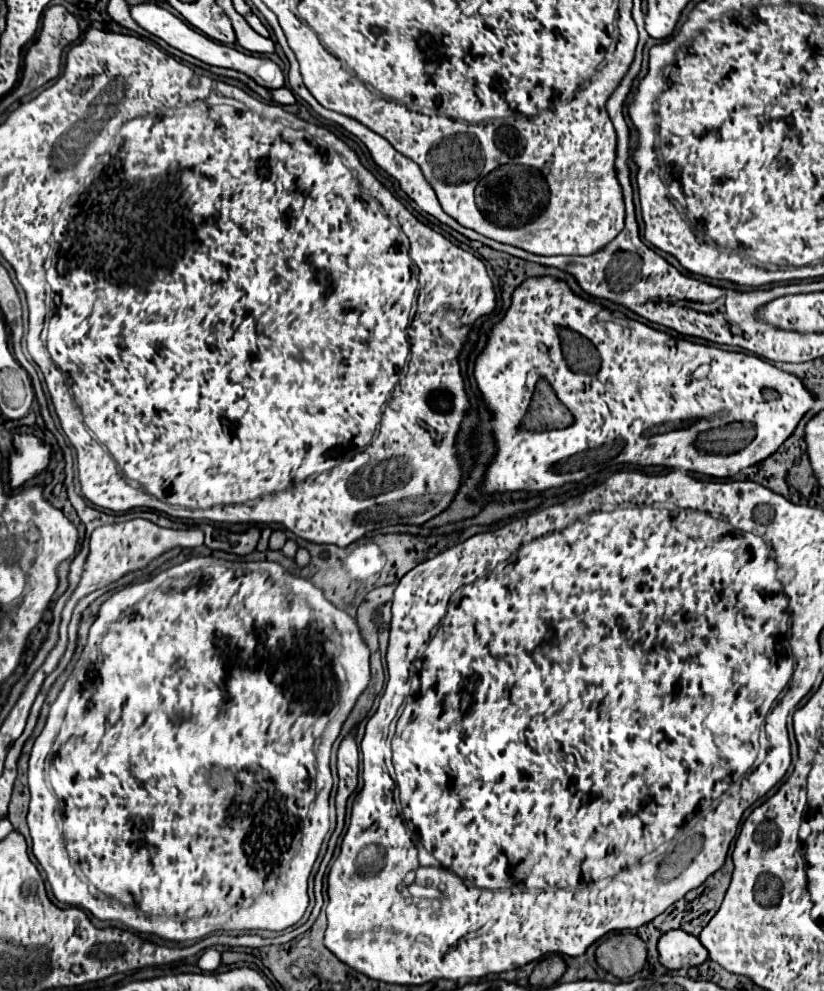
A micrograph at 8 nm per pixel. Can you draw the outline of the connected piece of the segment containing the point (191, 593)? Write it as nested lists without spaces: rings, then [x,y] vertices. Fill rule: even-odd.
[[[198,556],[198,558],[186,560],[178,564],[178,566],[186,566],[184,568],[186,572],[182,570],[182,572],[176,574],[176,566],[172,566],[168,570],[160,572],[160,576],[134,581],[130,586],[114,592],[100,606],[98,618],[96,618],[96,622],[90,628],[88,644],[84,648],[78,664],[74,666],[68,682],[66,682],[66,688],[60,690],[58,698],[50,706],[50,716],[48,716],[46,728],[36,738],[28,761],[28,786],[30,786],[32,798],[30,798],[30,810],[28,810],[26,820],[28,826],[30,826],[30,836],[32,836],[32,852],[34,852],[36,860],[40,862],[40,866],[44,868],[46,878],[48,878],[48,882],[52,886],[52,892],[54,892],[56,900],[64,902],[64,904],[70,904],[70,906],[84,908],[84,910],[92,912],[94,916],[98,916],[98,920],[118,921],[130,930],[142,934],[156,934],[156,936],[160,936],[164,940],[174,940],[174,942],[200,940],[200,938],[216,932],[225,932],[236,936],[245,933],[255,933],[264,937],[264,931],[266,930],[267,934],[278,935],[292,926],[299,925],[300,921],[298,922],[298,920],[304,916],[304,912],[308,908],[308,894],[306,894],[306,890],[308,890],[308,876],[311,874],[312,864],[318,858],[320,846],[322,846],[324,836],[328,834],[330,826],[330,820],[328,820],[328,816],[330,816],[329,798],[332,784],[334,784],[332,782],[332,774],[330,774],[330,752],[332,752],[332,744],[338,738],[340,728],[346,722],[350,710],[354,708],[356,700],[360,698],[360,694],[370,684],[370,650],[368,650],[368,646],[366,646],[366,642],[364,642],[364,638],[360,634],[356,618],[348,616],[346,612],[338,610],[332,602],[328,602],[324,598],[324,592],[320,588],[316,588],[310,580],[294,576],[292,572],[288,572],[278,562],[268,562],[268,560],[264,560],[264,562],[226,562],[226,560],[216,560],[212,556]],[[328,620],[334,620],[334,626],[328,626]],[[72,846],[74,846],[74,854],[80,854],[80,850],[86,850],[86,856],[70,856],[70,848]],[[80,874],[84,874],[88,882],[84,882],[80,878]]]

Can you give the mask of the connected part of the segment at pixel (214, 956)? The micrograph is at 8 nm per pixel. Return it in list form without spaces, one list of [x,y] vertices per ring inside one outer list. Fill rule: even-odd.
[[[208,948],[208,950],[202,954],[198,966],[200,966],[202,970],[206,970],[206,972],[214,972],[214,970],[220,966],[220,952],[218,952],[216,948]]]

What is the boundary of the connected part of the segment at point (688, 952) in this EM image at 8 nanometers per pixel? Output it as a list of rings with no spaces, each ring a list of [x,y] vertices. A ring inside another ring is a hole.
[[[684,930],[666,932],[658,942],[658,952],[660,952],[660,962],[668,970],[700,966],[708,958],[708,952],[700,944],[700,940]]]

